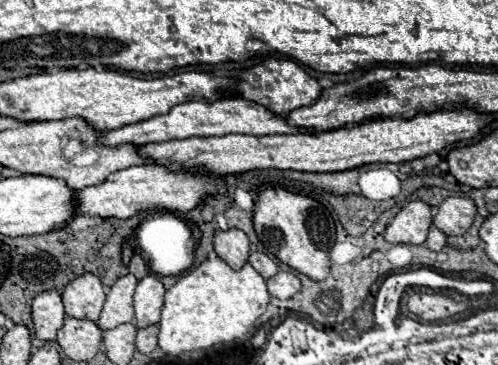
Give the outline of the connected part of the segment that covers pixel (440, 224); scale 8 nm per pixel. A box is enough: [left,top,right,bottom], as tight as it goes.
[433,196,477,236]

